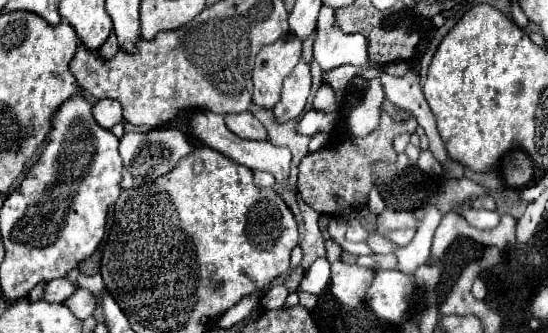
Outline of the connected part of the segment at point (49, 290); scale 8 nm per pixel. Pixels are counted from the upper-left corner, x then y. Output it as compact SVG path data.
M54 279L46 285L46 291L44 291L44 299L50 301L50 303L60 303L64 299L68 299L72 293L76 293L76 285L70 283L68 279Z

